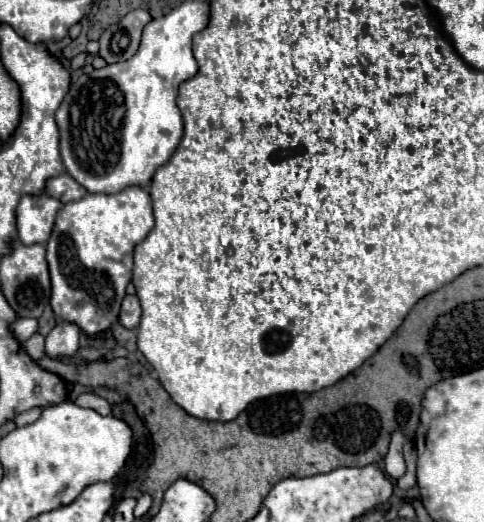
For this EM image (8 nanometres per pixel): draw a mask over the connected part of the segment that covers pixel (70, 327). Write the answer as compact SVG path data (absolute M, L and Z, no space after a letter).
M59 320L45 340L45 354L51 358L73 356L79 348L79 328L75 324Z

